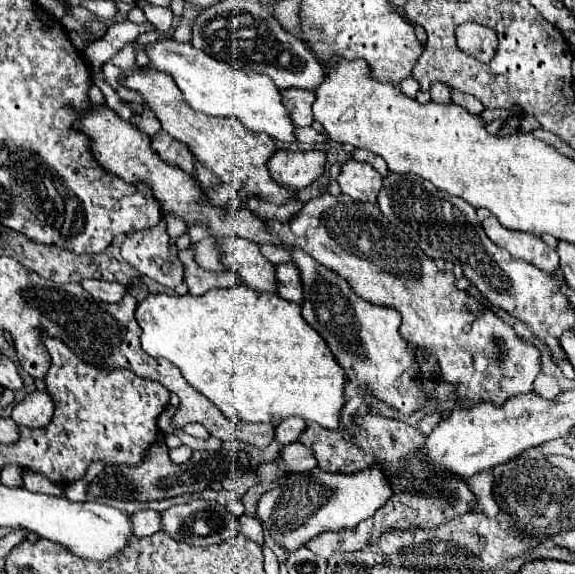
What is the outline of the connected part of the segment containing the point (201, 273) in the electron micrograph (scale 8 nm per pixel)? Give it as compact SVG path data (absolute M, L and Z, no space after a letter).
M192 247L184 249L184 251L178 251L178 257L186 267L186 279L184 281L188 283L188 289L194 295L206 293L206 291L210 291L214 287L232 287L232 285L240 283L236 271L228 269L228 271L216 273L216 271L206 271L206 269L198 267L194 263L194 257L192 257Z

